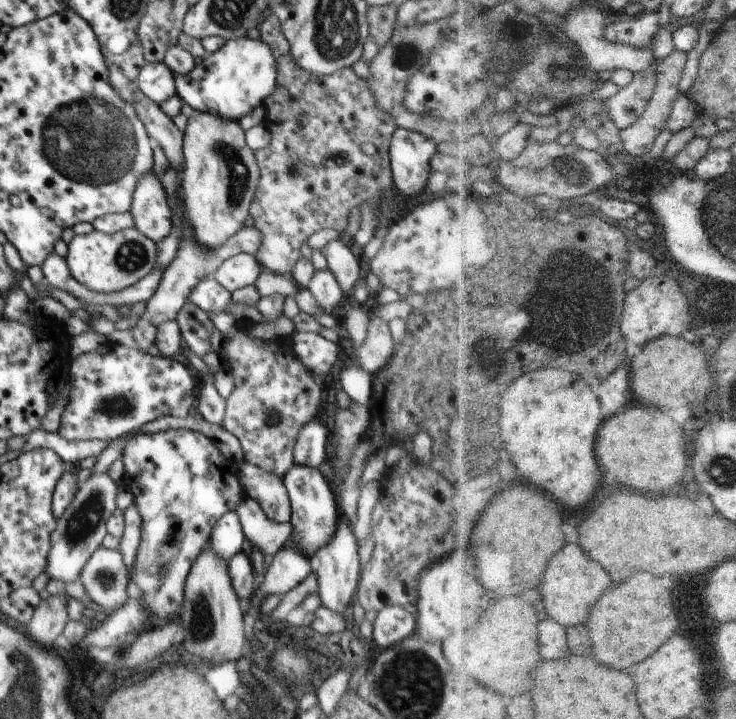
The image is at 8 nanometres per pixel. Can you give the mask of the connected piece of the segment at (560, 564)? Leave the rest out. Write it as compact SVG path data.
M568 544L556 560L552 560L548 572L544 574L544 592L545 606L548 606L548 612L554 620L562 622L564 626L578 626L578 624L588 624L590 614L594 606L600 602L604 592L612 586L612 576L610 572L598 562L592 560L580 544Z

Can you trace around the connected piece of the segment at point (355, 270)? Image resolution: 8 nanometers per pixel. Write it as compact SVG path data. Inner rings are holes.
M339 238L330 241L322 249L327 268L334 274L343 292L350 292L360 282L360 265L350 248Z

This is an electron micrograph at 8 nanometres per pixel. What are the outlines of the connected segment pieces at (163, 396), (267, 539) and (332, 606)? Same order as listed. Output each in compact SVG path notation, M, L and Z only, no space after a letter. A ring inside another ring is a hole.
M112 342L100 343L87 353L73 356L66 376L71 387L57 433L64 440L98 440L101 443L100 449L103 444L134 432L161 416L186 418L196 401L194 386L197 384L194 383L188 367L153 351L145 353Z
M246 496L235 510L248 545L258 547L264 558L274 556L290 543L292 525L270 520L252 498Z
M342 516L336 524L336 534L320 552L316 552L318 565L316 576L318 576L318 596L321 604L332 612L338 612L350 620L350 609L353 605L354 595L358 588L360 578L360 560L358 556L358 539L352 533L352 525L347 523Z

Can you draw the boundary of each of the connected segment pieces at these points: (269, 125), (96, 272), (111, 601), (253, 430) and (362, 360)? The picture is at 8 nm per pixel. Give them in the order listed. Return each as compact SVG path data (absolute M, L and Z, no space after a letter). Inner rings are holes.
M274 13L268 14L268 18L260 24L259 31L261 39L270 46L274 54L278 76L274 93L264 100L267 112L262 124L270 131L270 144L254 151L260 170L260 182L250 205L250 216L254 220L254 226L262 234L262 244L253 255L263 270L290 276L301 257L300 246L308 242L308 237L315 231L336 229L336 232L344 232L344 229L348 228L349 214L368 200L380 200L379 226L390 225L390 220L396 218L398 204L400 212L401 209L406 209L407 200L393 187L393 172L389 163L389 144L397 126L390 114L376 106L367 80L358 78L352 67L341 68L328 76L314 76L300 68L290 54L290 44L282 32L280 20ZM368 142L376 147L376 153L372 156L367 156L362 151L362 146ZM386 190L392 190L392 202L386 198Z
M136 227L106 234L93 230L84 235L75 235L67 244L65 260L74 280L98 293L116 293L136 284L150 274L156 265L156 243L136 230Z
M100 547L84 564L78 581L85 587L85 598L101 611L118 610L128 599L131 572L116 549Z
M237 323L235 334L222 342L222 350L218 353L222 369L234 377L235 384L233 392L226 399L225 417L221 426L238 438L244 452L244 461L282 478L294 464L294 446L298 432L304 430L302 426L316 418L322 402L322 385L308 372L308 368L300 364L300 360L296 360L292 352L293 335L278 336L272 340L252 338L248 332L248 326L252 323ZM272 416L278 416L278 424L269 423Z
M374 315L369 319L368 336L364 344L356 348L354 356L361 369L374 375L392 360L394 346L388 322Z

